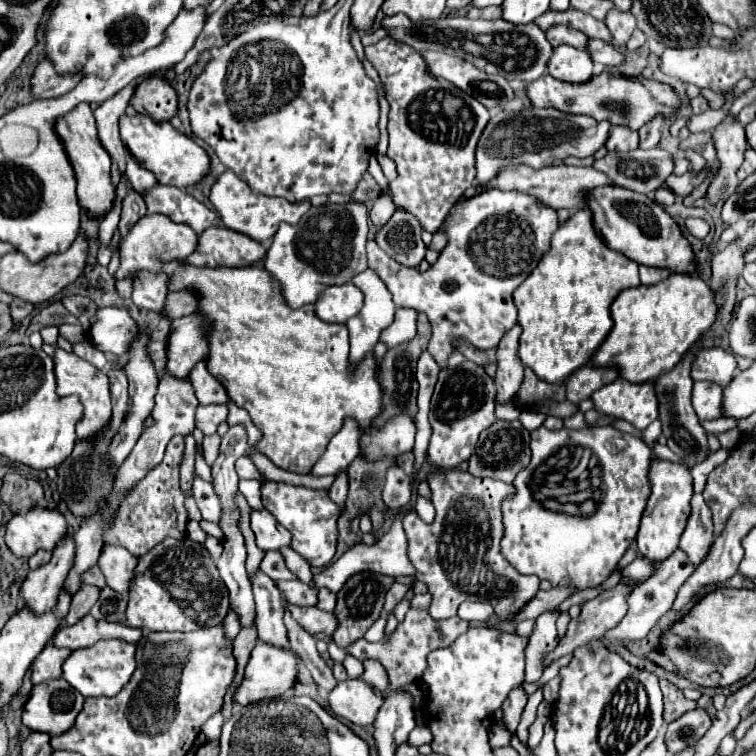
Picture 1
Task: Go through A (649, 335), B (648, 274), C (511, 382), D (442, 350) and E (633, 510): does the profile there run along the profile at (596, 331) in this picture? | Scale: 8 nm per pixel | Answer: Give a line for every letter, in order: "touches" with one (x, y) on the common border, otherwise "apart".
A: touches (611, 319)
B: touches (638, 275)
C: touches (518, 346)
D: touches (530, 272)
E: apart

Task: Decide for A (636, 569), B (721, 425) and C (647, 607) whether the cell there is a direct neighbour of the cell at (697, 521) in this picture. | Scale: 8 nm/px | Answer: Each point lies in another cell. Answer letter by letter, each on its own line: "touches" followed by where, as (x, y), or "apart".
A: apart
B: apart
C: touches (687, 556)

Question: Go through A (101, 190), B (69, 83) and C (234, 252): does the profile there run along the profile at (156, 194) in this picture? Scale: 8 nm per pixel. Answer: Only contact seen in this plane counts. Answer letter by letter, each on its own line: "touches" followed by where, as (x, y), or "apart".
A: apart
B: apart
C: touches (207, 228)

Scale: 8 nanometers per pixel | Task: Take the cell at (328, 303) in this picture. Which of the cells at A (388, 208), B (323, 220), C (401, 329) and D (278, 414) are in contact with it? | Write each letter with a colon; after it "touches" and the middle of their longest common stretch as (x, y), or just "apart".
A: apart
B: touches (330, 286)
C: apart
D: touches (322, 320)

